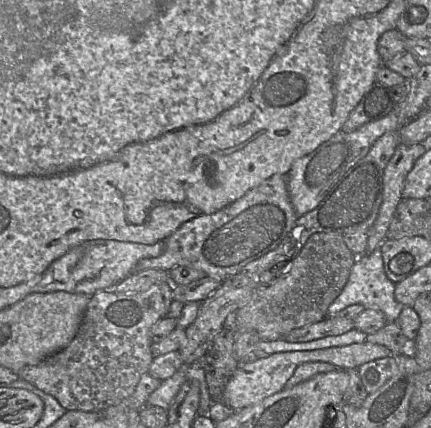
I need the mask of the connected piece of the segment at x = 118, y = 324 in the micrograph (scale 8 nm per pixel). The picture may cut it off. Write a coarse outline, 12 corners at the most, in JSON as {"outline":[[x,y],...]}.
{"outline":[[173,284],[91,296],[72,342],[17,375],[67,410],[133,395]]}

